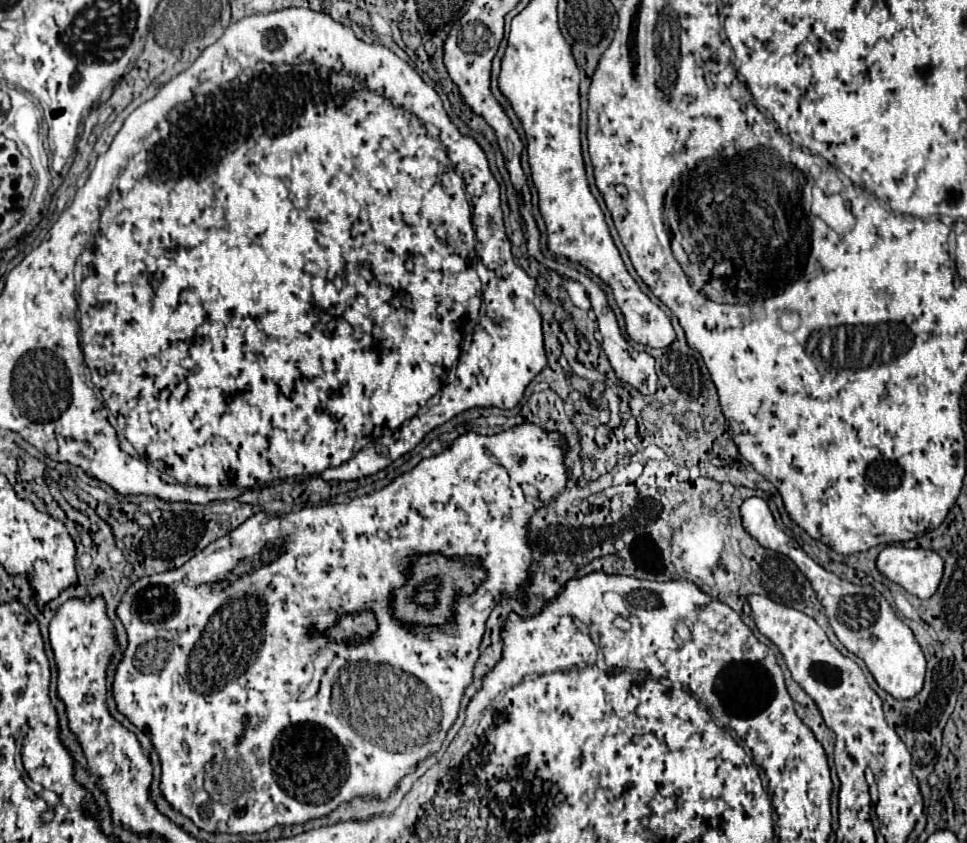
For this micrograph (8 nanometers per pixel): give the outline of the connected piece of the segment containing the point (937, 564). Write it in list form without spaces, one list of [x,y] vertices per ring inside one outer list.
[[[887,545],[877,557],[877,569],[919,599],[929,599],[943,577],[943,559],[935,551]]]

